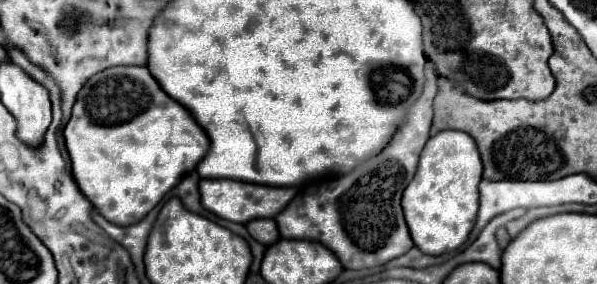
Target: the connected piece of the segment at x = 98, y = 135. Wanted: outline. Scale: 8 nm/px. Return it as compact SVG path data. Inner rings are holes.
M133 65L109 67L83 85L65 127L65 145L73 165L73 179L81 193L115 225L135 225L141 221L209 153L209 137L193 115L161 89L147 67Z

